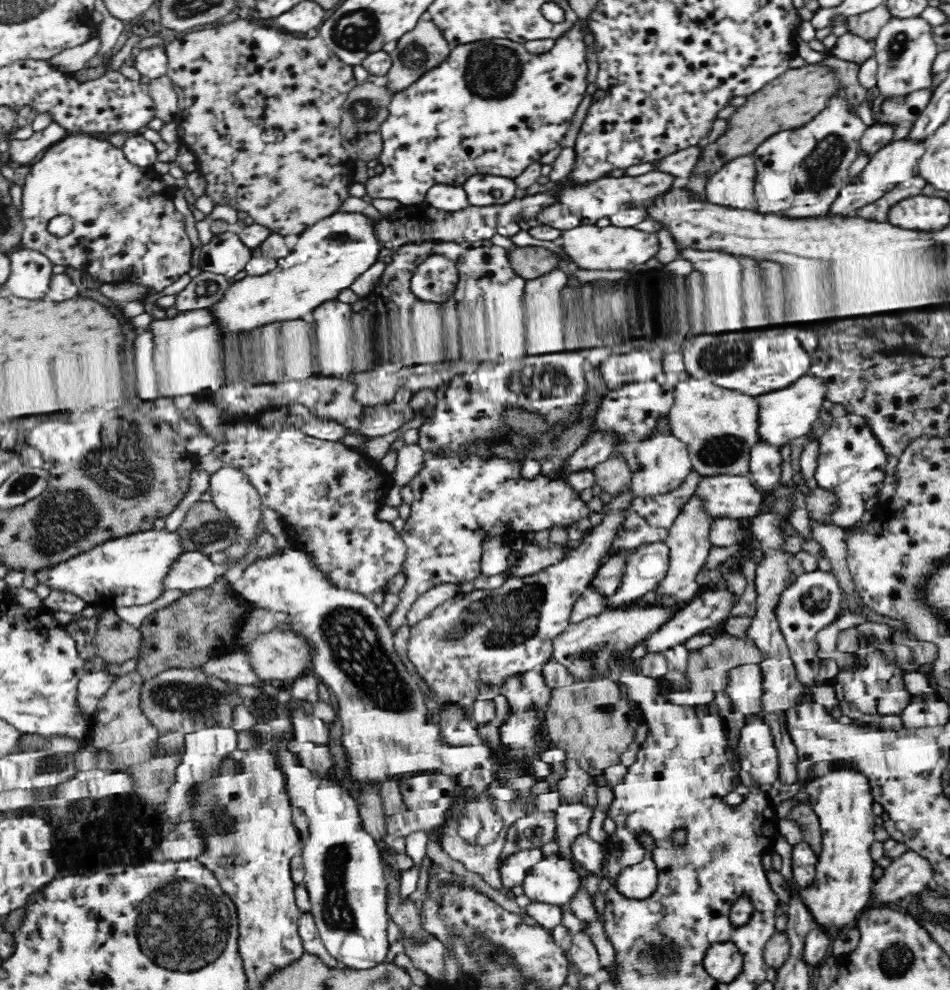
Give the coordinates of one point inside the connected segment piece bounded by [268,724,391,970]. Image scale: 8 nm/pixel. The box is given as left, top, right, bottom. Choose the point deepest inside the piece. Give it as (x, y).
(343, 863)

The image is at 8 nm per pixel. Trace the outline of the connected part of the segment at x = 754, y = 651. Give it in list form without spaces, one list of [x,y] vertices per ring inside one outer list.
[[[716,633],[712,644],[700,650],[692,651],[692,654],[690,654],[690,662],[687,662],[688,677],[696,682],[696,688],[710,690],[714,694],[713,705],[715,705],[719,716],[726,718],[732,711],[731,698],[726,692],[729,682],[728,672],[732,668],[743,664],[756,663],[760,665],[766,658],[768,658],[768,653],[763,648],[758,647],[756,641],[750,637],[735,637],[728,634]]]

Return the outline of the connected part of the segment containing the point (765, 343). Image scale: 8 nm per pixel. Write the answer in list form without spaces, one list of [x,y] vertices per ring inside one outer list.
[[[772,328],[772,330],[752,330],[752,332],[732,332],[718,334],[693,334],[682,342],[674,344],[682,348],[684,364],[690,377],[706,379],[723,388],[755,396],[778,391],[791,386],[796,380],[805,376],[812,366],[811,352],[802,346],[800,338],[792,328]]]

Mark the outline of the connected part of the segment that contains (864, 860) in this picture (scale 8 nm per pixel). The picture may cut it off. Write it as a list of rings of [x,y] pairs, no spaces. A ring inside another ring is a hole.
[[[836,762],[833,769],[821,779],[809,779],[804,783],[806,793],[812,800],[812,807],[818,815],[822,830],[822,853],[816,866],[816,876],[810,888],[803,890],[804,899],[816,917],[818,924],[828,925],[840,930],[854,919],[854,916],[864,907],[868,906],[869,892],[874,880],[874,858],[870,856],[870,848],[874,844],[874,802],[872,788],[865,772],[856,769],[854,765]]]

